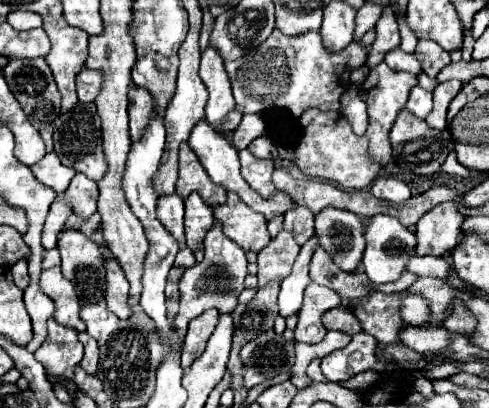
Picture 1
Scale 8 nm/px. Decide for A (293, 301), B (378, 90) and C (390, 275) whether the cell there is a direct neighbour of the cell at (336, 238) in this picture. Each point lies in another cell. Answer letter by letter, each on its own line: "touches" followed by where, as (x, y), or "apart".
A: touches (317, 240)
B: apart
C: touches (365, 244)

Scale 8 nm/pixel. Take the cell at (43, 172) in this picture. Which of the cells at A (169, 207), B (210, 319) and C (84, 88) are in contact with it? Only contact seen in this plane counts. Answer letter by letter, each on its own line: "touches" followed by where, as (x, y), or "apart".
A: apart
B: apart
C: apart

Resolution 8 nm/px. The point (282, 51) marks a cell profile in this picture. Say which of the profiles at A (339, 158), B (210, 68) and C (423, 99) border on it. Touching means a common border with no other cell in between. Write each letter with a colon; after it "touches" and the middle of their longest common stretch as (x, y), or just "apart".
A: touches (319, 110)
B: touches (230, 85)
C: apart

